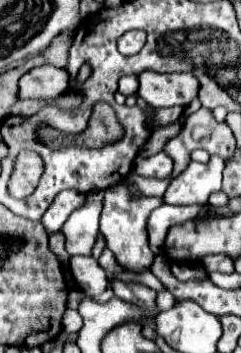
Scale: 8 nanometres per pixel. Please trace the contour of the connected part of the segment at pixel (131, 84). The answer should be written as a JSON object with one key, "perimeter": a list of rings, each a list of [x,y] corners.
{"perimeter":[[[123,76],[119,80],[119,92],[121,94],[131,96],[131,94],[135,94],[135,90],[137,90],[137,76]]]}

